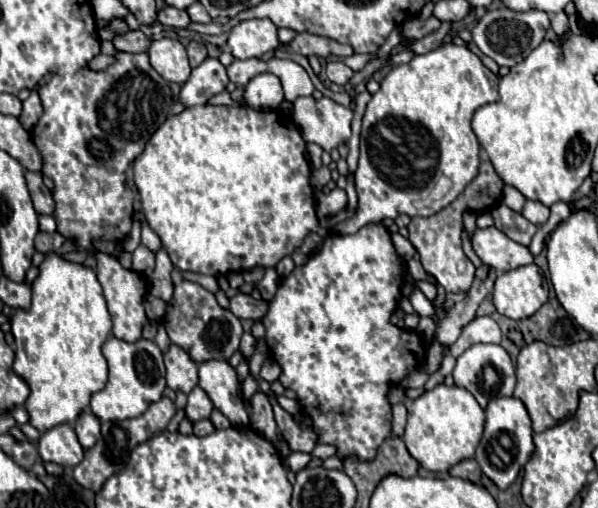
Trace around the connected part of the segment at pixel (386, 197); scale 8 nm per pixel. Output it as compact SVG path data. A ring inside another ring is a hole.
M444 43L440 49L434 49L426 55L416 55L412 61L388 69L388 73L380 81L380 89L368 101L362 119L360 159L358 169L354 173L358 191L358 211L352 219L340 221L334 231L356 233L368 223L394 219L398 213L406 213L410 217L430 217L450 205L476 177L480 165L480 143L470 127L472 115L478 107L494 101L498 101L498 77L468 47ZM384 141L392 143L392 149L386 149ZM434 173L442 173L446 179L450 179L450 189L440 199L422 205L420 201L424 201L434 189Z

